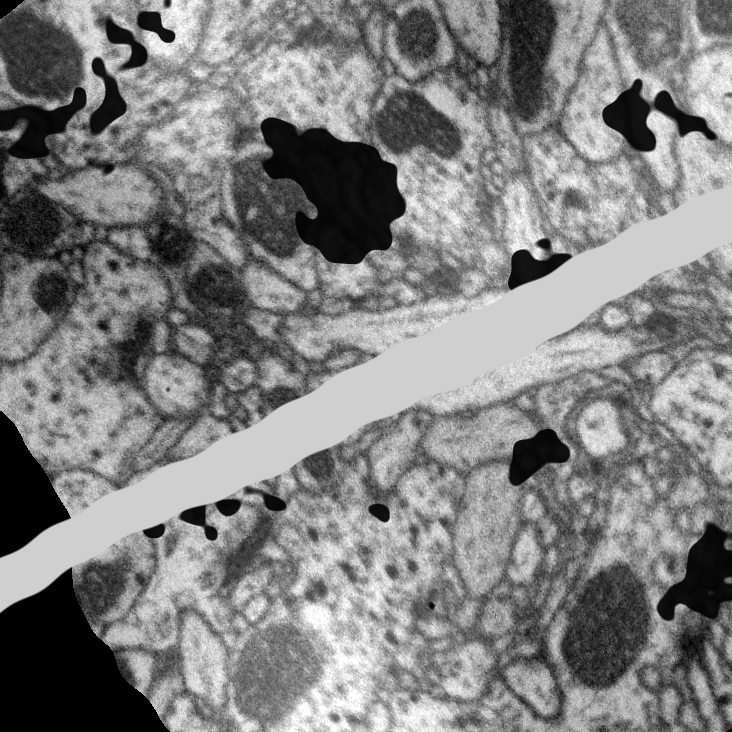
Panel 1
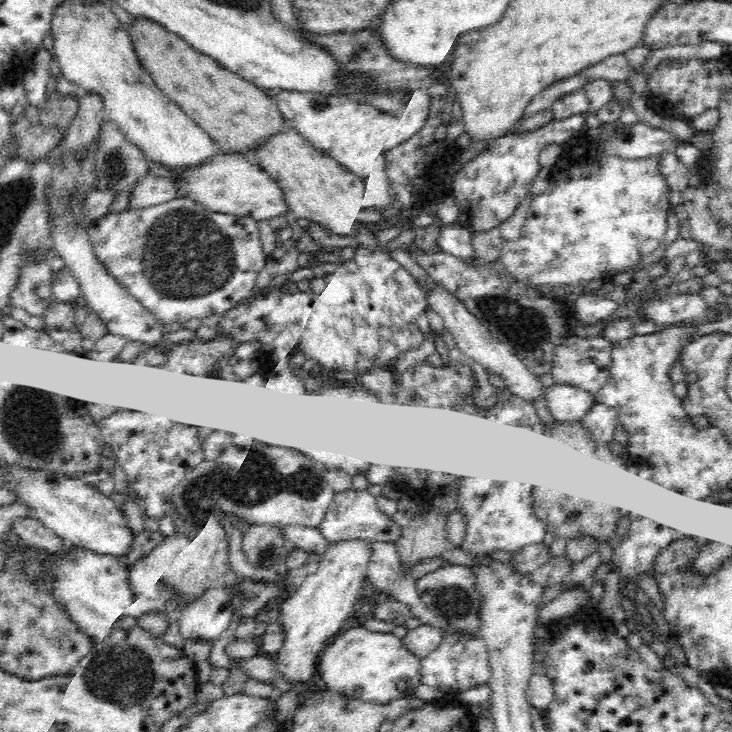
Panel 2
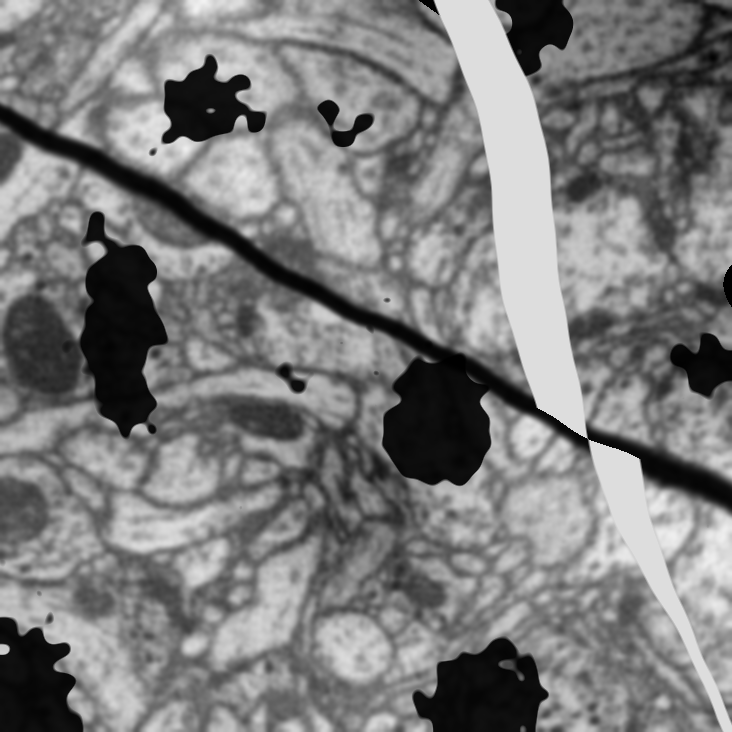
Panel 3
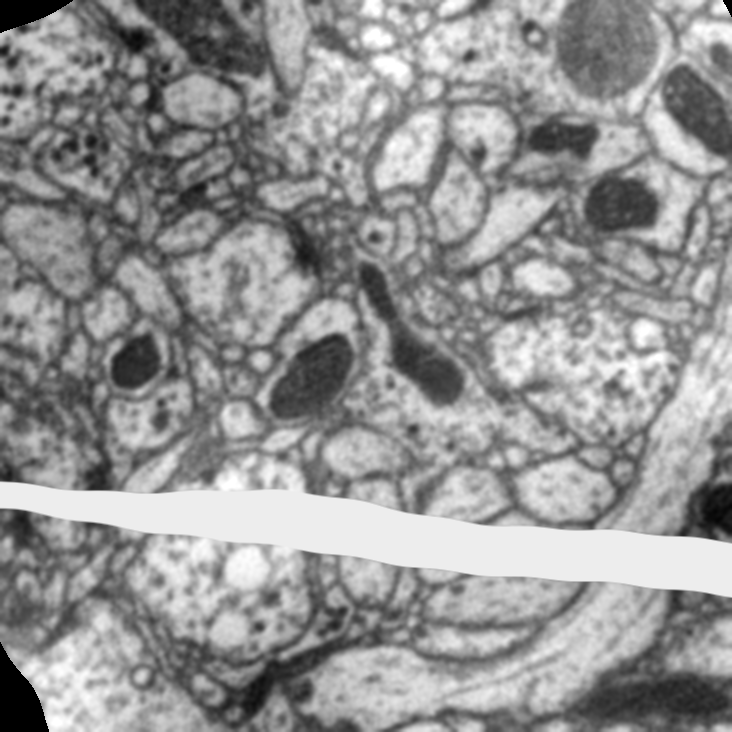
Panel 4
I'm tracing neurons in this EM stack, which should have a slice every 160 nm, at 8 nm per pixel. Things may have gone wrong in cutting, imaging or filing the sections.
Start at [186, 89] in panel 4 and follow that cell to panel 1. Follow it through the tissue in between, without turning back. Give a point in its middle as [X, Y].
[175, 385]

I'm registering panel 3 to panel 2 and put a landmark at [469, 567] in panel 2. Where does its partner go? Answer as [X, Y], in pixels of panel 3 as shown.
[425, 551]

